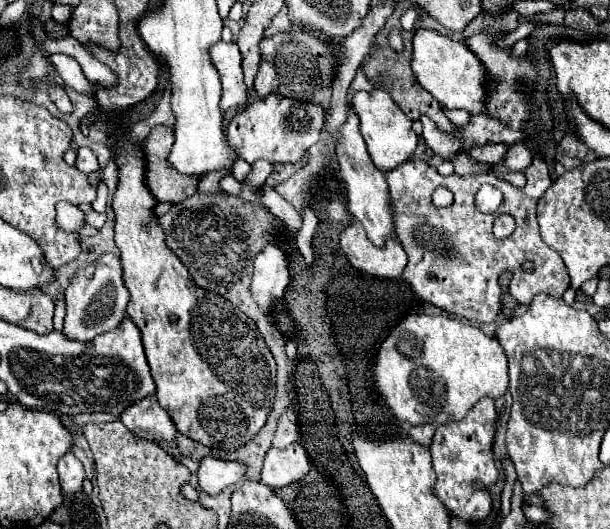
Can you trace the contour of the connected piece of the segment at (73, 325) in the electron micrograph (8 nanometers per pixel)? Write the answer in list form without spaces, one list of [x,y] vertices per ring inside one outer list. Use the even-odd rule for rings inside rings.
[[[103,254],[97,262],[85,266],[69,284],[65,290],[65,324],[63,334],[69,340],[81,340],[89,342],[95,336],[109,332],[119,324],[119,320],[125,316],[125,308],[129,302],[129,292],[123,284],[123,270],[121,260],[115,254]]]

